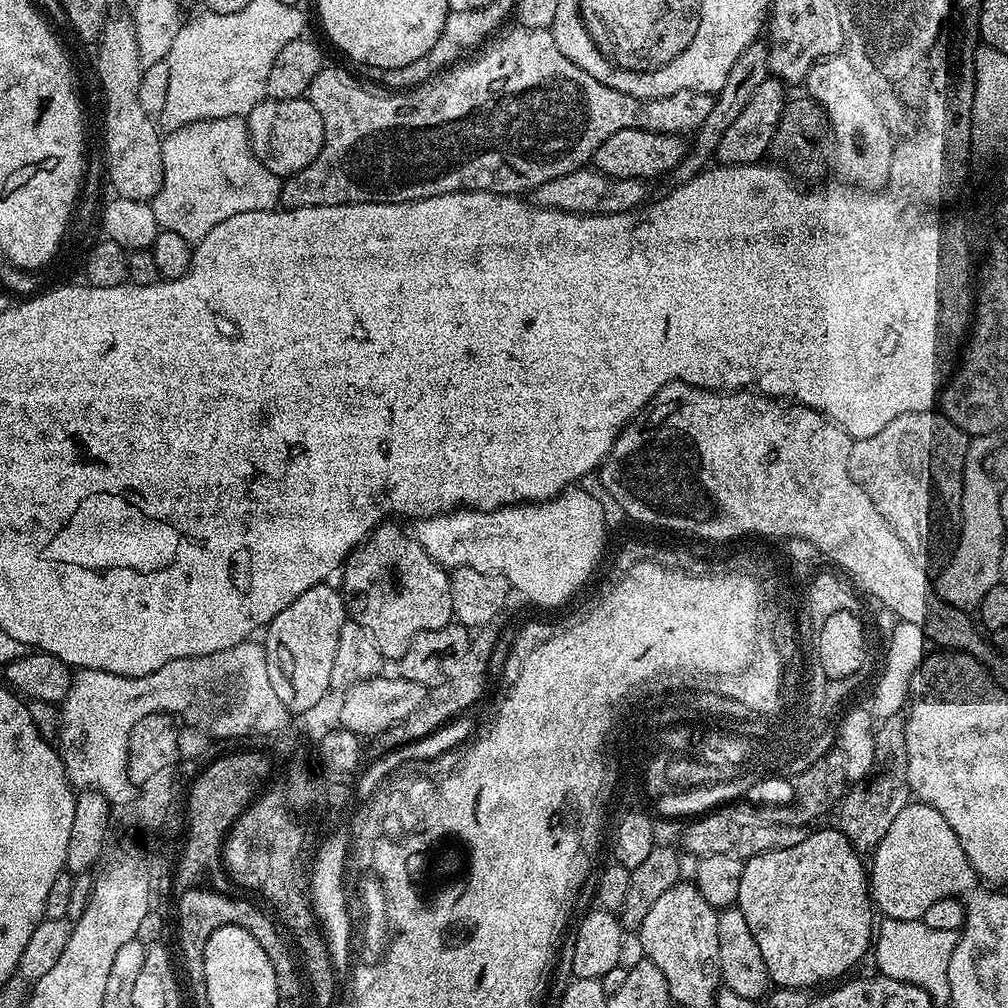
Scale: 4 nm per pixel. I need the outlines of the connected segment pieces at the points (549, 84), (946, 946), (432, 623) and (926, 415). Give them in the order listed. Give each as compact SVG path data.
M519 26L513 28L513 32L506 33L507 31L505 31L499 37L501 40L493 48L485 47L479 53L481 56L477 60L469 59L467 62L457 63L441 72L431 82L423 85L418 92L420 100L416 97L417 93L412 90L379 96L378 93L371 92L371 90L376 91L371 87L368 87L369 89L363 88L358 81L352 80L351 74L344 68L332 68L332 66L323 68L318 74L318 78L314 78L314 82L310 82L306 97L314 106L314 110L318 110L318 114L322 114L322 130L324 131L322 150L318 154L318 158L314 158L314 162L310 162L310 166L298 170L293 176L287 177L281 183L280 204L285 209L290 209L309 208L310 206L342 206L343 204L405 204L411 200L425 200L451 192L497 192L503 196L528 194L532 189L542 186L542 182L562 178L562 174L570 174L576 168L585 167L598 150L598 146L602 146L602 142L606 142L606 138L610 138L610 134L618 134L618 130L637 128L638 130L651 130L651 132L687 137L700 129L702 122L706 122L706 118L714 106L714 96L710 92L678 90L678 94L666 94L662 98L654 98L653 100L643 100L642 98L634 98L630 94L622 94L602 82L598 82L598 78L590 78L590 74L586 70L574 66L574 62L570 62L570 58L566 58L566 54L562 54L562 50L558 50L558 42L554 42L549 29L521 28Z
M884 918L881 921L874 932L875 971L886 978L894 978L898 982L910 982L914 986L926 990L926 994L930 994L933 1005L947 1005L952 998L950 994L950 958L954 958L957 933L950 930L934 930L932 927L926 926L923 919L889 920Z
M384 522L373 528L342 565L342 595L349 617L374 634L374 642L388 662L399 662L422 630L438 630L454 620L449 569L434 562L415 535L407 536L396 524Z
M939 411L911 412L898 414L878 434L855 441L850 450L848 469L854 482L866 490L870 502L878 506L878 514L906 542L906 550L929 570L943 569L960 539L960 503L969 439Z

